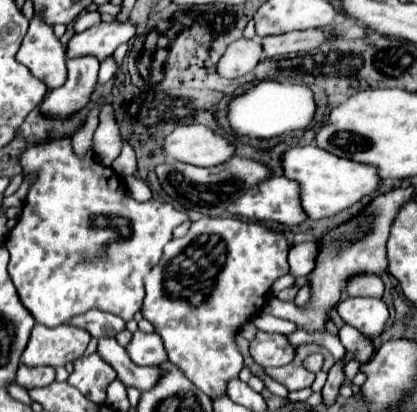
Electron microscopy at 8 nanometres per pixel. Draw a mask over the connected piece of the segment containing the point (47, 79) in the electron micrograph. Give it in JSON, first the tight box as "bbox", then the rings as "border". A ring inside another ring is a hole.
{"bbox":[17,16,67,90],"border":[[[39,16],[31,20],[29,32],[17,52],[17,62],[25,64],[49,90],[59,88],[67,80],[65,48],[59,38],[55,38],[53,28]]]}

